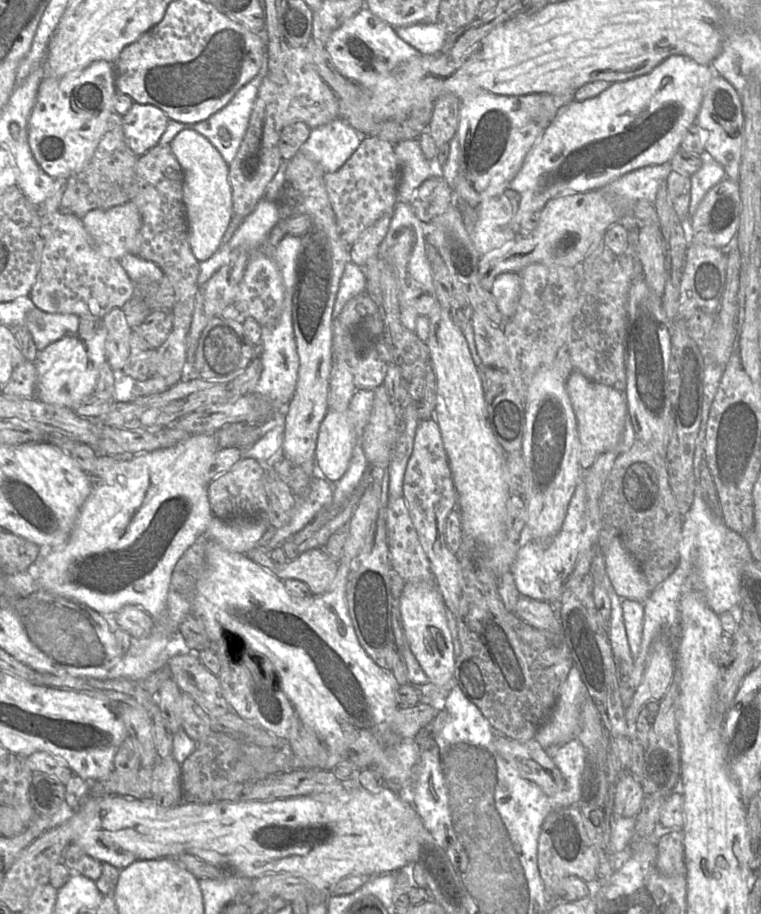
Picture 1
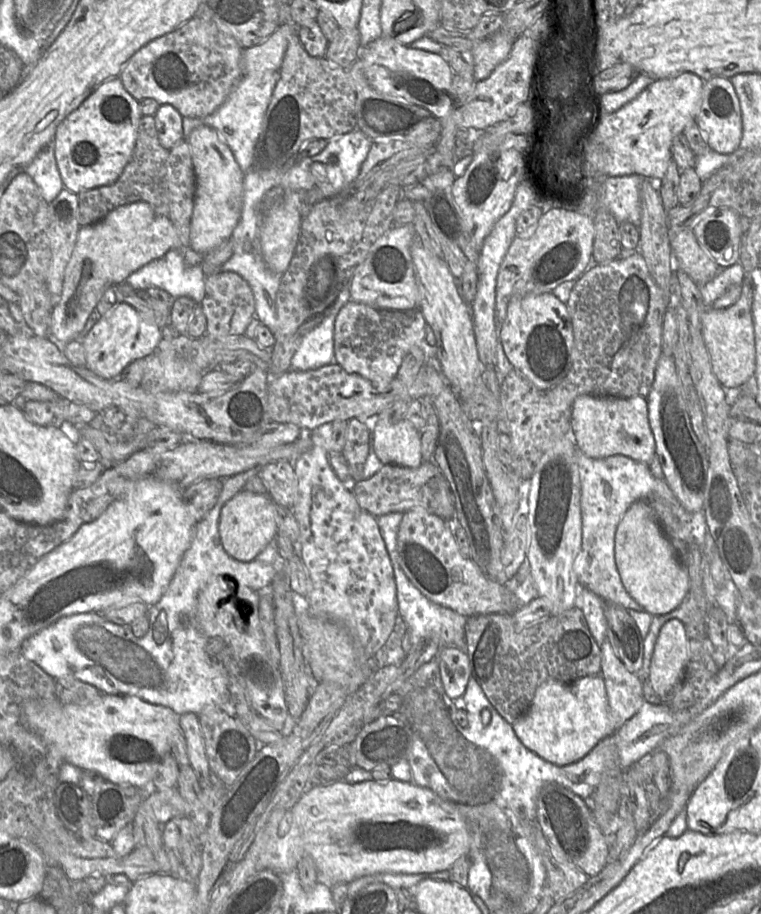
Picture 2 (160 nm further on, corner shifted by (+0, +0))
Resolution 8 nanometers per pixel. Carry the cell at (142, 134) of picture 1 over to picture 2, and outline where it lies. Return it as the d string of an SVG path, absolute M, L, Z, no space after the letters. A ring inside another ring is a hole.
M161 104L155 115L155 126L160 144L170 150L184 140L183 116L170 104Z

